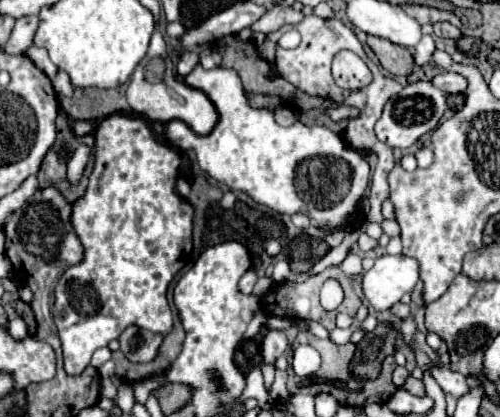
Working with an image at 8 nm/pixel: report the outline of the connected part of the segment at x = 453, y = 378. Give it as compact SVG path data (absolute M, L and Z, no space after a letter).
M433 367L431 373L437 379L437 383L441 385L441 389L445 393L451 393L455 399L459 399L471 391L471 387L467 385L467 377L461 373L453 373L451 369L437 369L437 367Z

